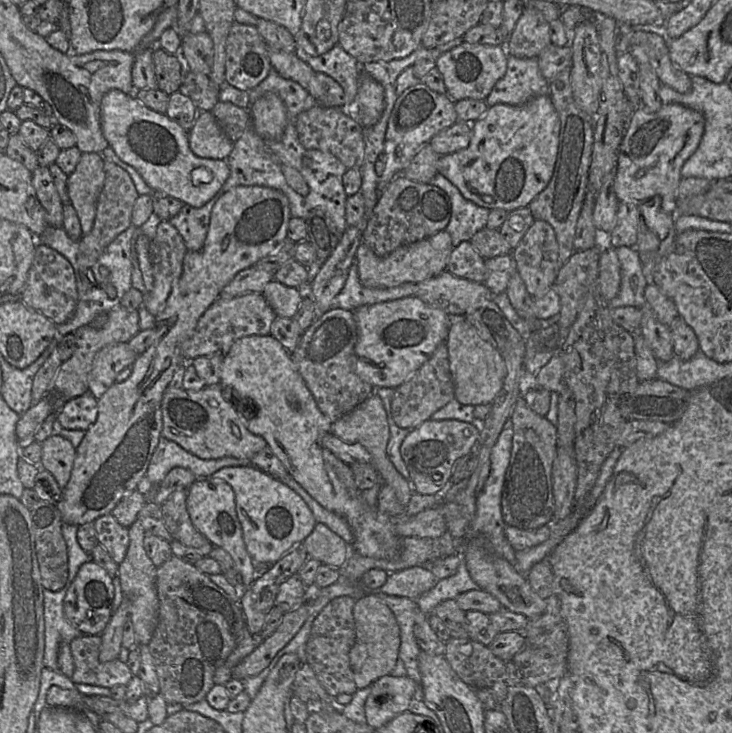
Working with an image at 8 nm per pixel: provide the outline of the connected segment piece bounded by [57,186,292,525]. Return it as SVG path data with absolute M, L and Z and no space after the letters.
M236 186L226 192L224 195L218 199L211 211L210 223L205 239L204 246L198 251L187 251L183 259L183 271L176 282L175 286L167 298L164 309L155 316L155 331L156 338L143 353L139 354L135 362L131 366L131 375L122 382L115 382L103 395L97 400L98 402L98 416L95 423L86 430L85 436L81 443L77 447L76 457L74 460L73 468L71 471L70 479L63 489L62 498L57 504L61 516L62 522L82 525L88 522L94 522L98 517L110 514L117 503L125 496L130 494L132 491L137 489L139 481L146 475L146 471L151 460L152 454L158 444L159 438L162 436L162 411L161 411L161 401L165 389L168 387L175 370L181 365L187 363L187 361L182 358L179 352L180 344L187 339L194 331L199 318L204 314L204 312L214 303L214 301L220 296L221 291L226 285L240 272L253 265L255 265L260 259L271 255L278 251L287 239L287 231L289 220L292 218L290 213L289 200L285 194L281 191L263 187L263 186Z

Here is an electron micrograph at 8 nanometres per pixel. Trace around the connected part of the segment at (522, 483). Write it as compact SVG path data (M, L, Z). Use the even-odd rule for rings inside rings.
M522 393L510 418L513 423L513 438L502 488L502 516L508 526L537 529L549 523L554 513L552 465L557 452L557 430L545 416L539 416L529 408Z

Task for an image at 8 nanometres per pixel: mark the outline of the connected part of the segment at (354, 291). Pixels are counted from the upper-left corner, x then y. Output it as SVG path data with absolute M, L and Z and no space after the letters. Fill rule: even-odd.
M354 258L343 288L332 300L332 307L353 311L363 305L415 296L416 290L417 285L411 282L405 282L392 288L368 288L363 286L359 280L358 266Z

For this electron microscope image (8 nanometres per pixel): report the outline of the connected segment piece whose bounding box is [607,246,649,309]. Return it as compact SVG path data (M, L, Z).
M619 246L615 251L620 262L621 283L618 294L607 302L608 307L640 308L645 303L644 290L649 283L649 276L635 247Z

